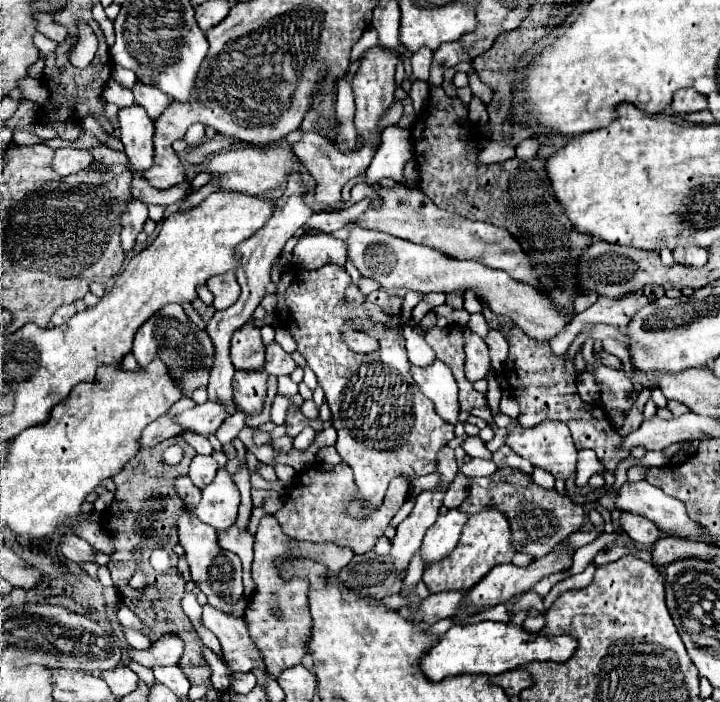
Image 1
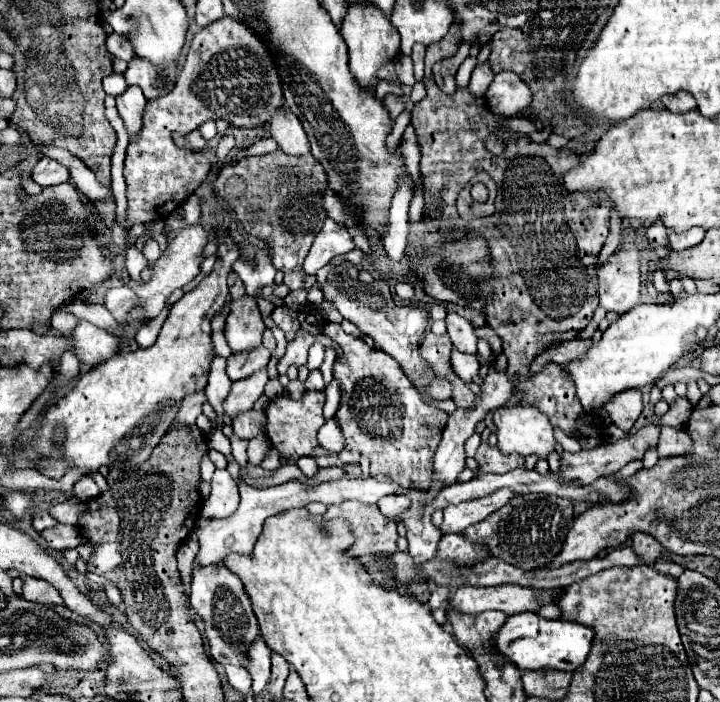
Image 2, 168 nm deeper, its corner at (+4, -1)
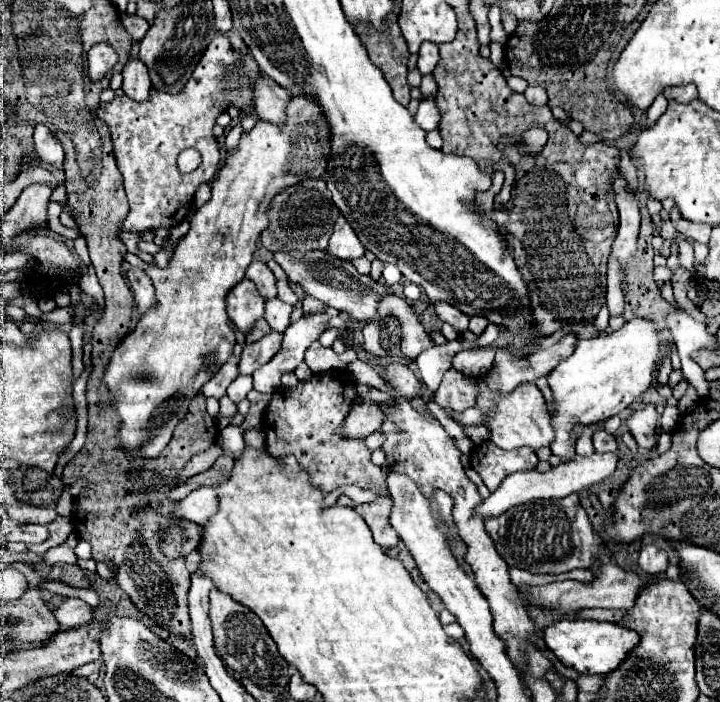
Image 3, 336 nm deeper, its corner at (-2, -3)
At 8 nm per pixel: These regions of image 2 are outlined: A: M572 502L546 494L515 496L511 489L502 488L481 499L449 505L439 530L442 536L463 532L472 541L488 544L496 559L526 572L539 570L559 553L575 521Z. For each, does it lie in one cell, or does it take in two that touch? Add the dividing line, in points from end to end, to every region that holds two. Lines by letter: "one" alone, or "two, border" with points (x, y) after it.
A: two, border (514, 496), (482, 520), (471, 524), (463, 532)

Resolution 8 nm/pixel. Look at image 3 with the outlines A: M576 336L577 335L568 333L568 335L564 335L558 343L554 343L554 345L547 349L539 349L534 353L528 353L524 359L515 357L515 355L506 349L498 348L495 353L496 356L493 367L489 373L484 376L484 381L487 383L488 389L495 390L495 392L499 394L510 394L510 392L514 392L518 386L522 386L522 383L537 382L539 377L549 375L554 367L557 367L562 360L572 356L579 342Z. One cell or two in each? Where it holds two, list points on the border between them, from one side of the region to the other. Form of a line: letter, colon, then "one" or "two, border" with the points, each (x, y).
A: one

